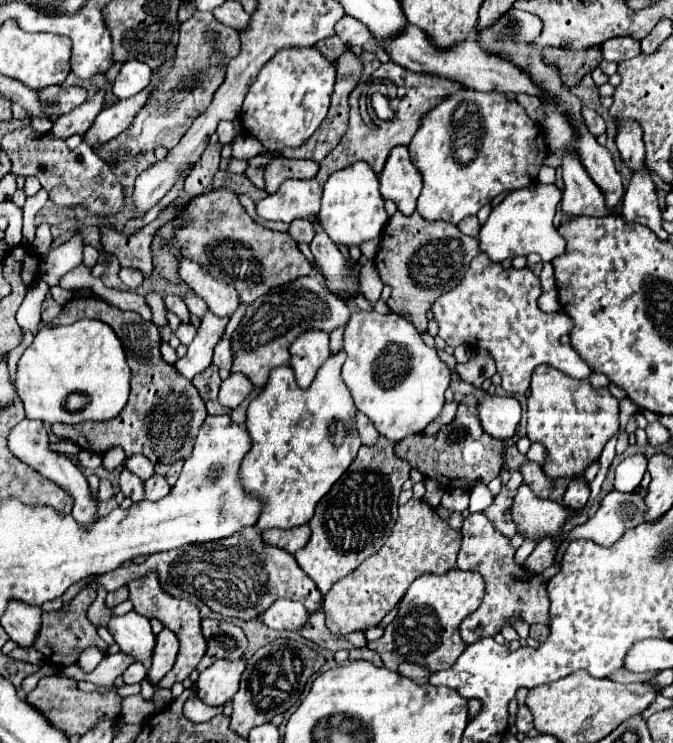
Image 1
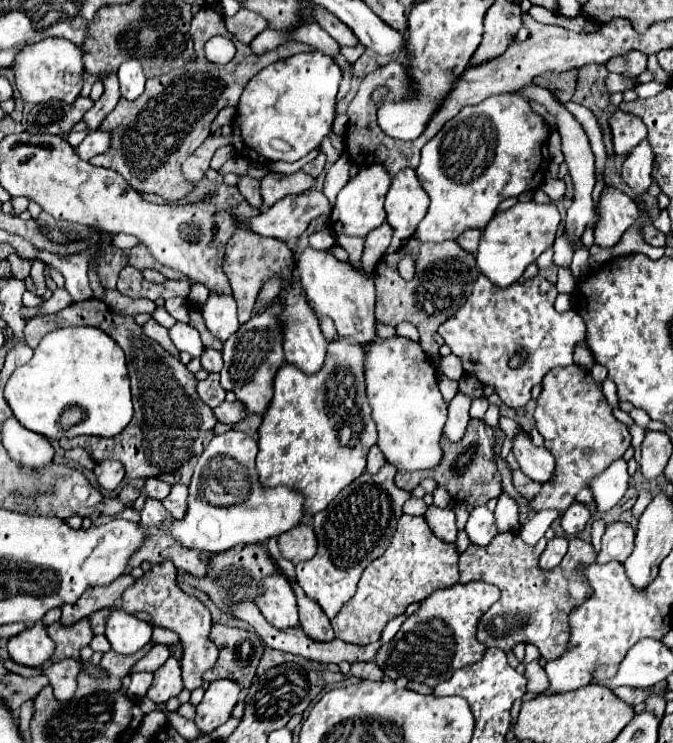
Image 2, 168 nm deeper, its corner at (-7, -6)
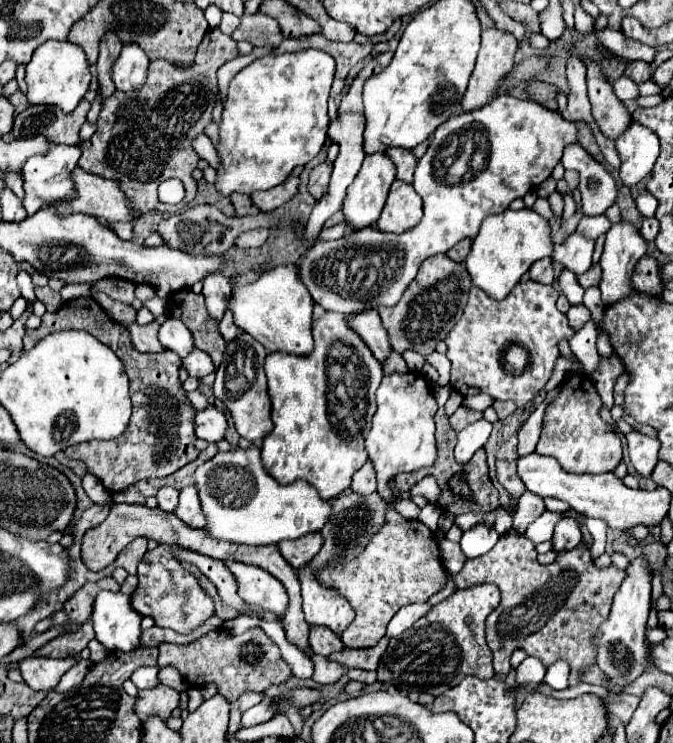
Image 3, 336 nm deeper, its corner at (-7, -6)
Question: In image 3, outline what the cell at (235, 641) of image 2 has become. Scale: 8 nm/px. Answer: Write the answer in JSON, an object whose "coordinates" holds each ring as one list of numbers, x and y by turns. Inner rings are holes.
{"coordinates":[[251,627,241,635,231,635,225,629,213,629,191,645,159,645,159,667,175,667,189,687,207,683,219,685,219,693,233,703,243,691,265,691,271,685,281,685,293,677,291,667,283,661,279,647,265,635,261,627]]}

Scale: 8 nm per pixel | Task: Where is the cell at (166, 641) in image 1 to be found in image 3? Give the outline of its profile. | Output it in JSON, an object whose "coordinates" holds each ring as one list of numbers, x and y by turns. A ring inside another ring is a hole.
{"coordinates":[[157,685,155,689,139,691,135,699,135,715,141,723,145,723,149,717,159,717,161,721,167,721,177,705,179,693,165,685]]}

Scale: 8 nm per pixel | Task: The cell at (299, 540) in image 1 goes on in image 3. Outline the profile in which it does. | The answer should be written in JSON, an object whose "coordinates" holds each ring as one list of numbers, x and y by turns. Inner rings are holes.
{"coordinates":[[309,533,293,541,281,541,279,551,289,561,289,565,293,565,293,569,299,569,319,553,321,545,323,545,323,537,319,533]]}

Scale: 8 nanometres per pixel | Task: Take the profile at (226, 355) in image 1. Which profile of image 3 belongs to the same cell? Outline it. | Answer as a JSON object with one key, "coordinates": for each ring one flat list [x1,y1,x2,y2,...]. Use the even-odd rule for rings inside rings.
{"coordinates":[[193,349,187,357,183,357,181,365,189,373,189,377,197,377,197,379,215,371,211,357,205,351,199,351,199,349]]}

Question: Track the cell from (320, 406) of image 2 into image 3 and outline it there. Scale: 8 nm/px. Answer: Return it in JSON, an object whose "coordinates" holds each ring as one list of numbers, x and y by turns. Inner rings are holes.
{"coordinates":[[325,311,313,321,311,331,315,347,309,355,279,351,269,353,265,359,273,431,263,441,261,461,275,481,293,483,295,479,303,479,319,491,321,499,331,499,345,491,351,475,367,463,363,441,377,409,375,391,383,379,383,365,339,313],[331,343,347,343,355,351,355,359,363,367,363,379,335,379,335,387,331,387,331,375,327,375,327,351,331,351]]}

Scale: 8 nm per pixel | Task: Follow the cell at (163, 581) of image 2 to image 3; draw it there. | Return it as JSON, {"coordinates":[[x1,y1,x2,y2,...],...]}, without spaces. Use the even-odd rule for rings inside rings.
{"coordinates":[[161,543,147,551,137,567,137,577,139,585,131,595,131,605,137,613,153,617,157,627,173,629,177,633,191,633,213,615,211,597,201,589,199,581,187,569,183,569,179,561,175,561,169,545]]}

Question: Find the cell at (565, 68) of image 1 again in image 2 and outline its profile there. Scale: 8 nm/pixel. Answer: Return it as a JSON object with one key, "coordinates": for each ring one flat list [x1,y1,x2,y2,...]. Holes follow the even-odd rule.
{"coordinates":[[571,69,571,71,565,71,565,73,553,73,553,71,547,71,543,75,537,75,533,79,535,85,541,85,541,87,547,87,549,91,555,93,555,97,561,101,561,103,569,103,573,93,575,93,575,85,577,85,577,69]]}

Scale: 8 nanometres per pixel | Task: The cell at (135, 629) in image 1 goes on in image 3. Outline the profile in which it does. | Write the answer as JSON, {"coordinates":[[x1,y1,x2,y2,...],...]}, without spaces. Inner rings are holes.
{"coordinates":[[99,591,93,603,91,625,95,639,109,651,133,651,139,647,141,615,131,607,129,595]]}

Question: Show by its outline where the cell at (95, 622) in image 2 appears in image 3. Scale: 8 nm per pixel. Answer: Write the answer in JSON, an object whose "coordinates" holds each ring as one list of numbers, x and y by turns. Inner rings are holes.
{"coordinates":[[83,623,79,631,75,633,65,633,65,635,57,635,53,641,49,641,47,645,43,645,41,649,35,651,35,655,43,655,43,657,53,657,53,659,59,659,59,657,77,657,85,647,87,643,95,637,93,633,93,627,91,623]]}

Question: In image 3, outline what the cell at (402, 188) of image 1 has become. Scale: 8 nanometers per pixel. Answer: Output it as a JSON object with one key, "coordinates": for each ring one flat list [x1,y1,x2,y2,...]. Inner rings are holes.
{"coordinates":[[397,179,391,185,387,203,377,221,377,229,387,233,401,233,415,227,421,221,421,217,423,217,421,197,415,193,413,185,407,185]]}

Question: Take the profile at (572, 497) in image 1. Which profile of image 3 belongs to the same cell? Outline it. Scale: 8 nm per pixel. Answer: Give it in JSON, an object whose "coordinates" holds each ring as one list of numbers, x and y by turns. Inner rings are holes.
{"coordinates":[[563,517,553,531,553,551,561,553,561,551,571,551,581,543,581,529,579,523,573,521,571,517]]}

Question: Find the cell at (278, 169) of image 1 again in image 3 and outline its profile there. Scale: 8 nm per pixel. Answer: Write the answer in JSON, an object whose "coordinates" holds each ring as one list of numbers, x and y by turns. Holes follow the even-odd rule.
{"coordinates":[[289,177,279,187,273,187,269,191,255,191,255,193,251,193,251,201,263,213,267,213,267,211,273,211,273,209,281,207,283,203,287,203,295,195,297,189,299,189,299,177]]}

